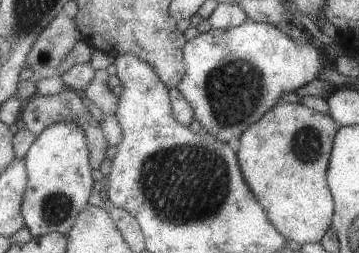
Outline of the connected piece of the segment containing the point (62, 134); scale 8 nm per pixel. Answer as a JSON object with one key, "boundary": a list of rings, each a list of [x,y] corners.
{"boundary":[[[73,122],[52,125],[37,137],[24,161],[27,163],[28,184],[23,200],[25,223],[35,237],[53,232],[68,237],[82,211],[89,205],[94,189],[89,140]]]}

